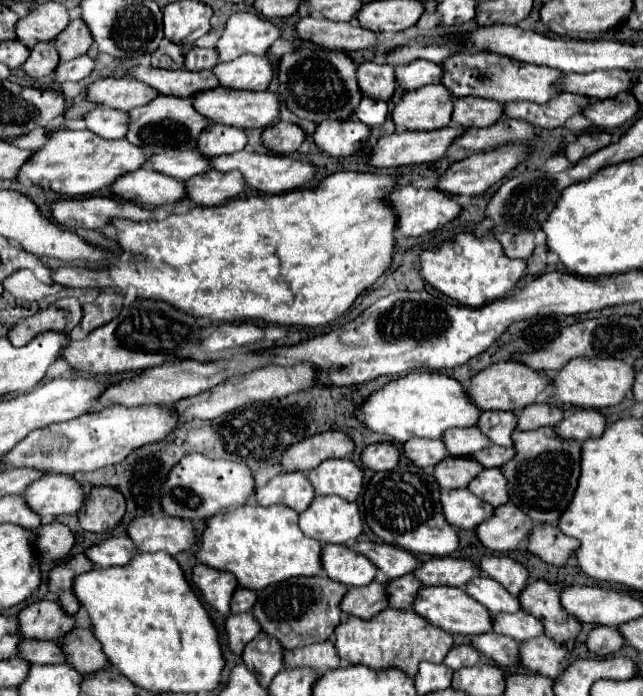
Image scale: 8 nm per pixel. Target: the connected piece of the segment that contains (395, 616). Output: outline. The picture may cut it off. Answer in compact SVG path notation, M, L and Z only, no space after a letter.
M386 608L380 614L372 616L370 620L362 620L358 616L344 618L334 632L334 644L338 656L350 664L364 664L374 670L400 668L410 678L414 678L418 672L418 664L422 660L440 664L452 648L454 640L450 632L444 632L442 628L432 628L428 620L416 616L416 612L412 610Z

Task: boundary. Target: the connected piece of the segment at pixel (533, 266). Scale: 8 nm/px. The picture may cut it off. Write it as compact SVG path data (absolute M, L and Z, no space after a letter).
M536 246L532 256L526 260L526 266L528 266L526 272L530 276L538 276L546 266L546 256L548 256L548 248L546 246Z

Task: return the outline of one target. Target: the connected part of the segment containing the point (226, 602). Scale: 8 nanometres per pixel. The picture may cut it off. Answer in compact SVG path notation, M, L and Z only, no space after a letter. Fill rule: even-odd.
M196 564L192 572L192 582L202 594L204 602L208 602L216 612L228 616L232 592L238 588L236 576L230 572L216 572L216 568L208 568L206 564Z

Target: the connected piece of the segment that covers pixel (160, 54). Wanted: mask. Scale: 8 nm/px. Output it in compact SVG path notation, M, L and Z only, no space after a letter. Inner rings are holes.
M176 44L160 46L152 54L152 66L156 66L156 68L182 68L184 66L182 50Z

